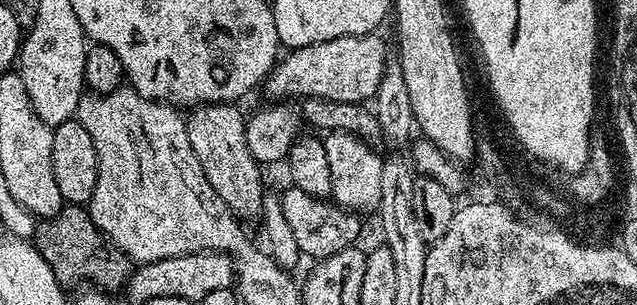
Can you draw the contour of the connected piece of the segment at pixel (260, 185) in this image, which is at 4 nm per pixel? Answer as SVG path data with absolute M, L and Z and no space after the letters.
M210 102L195 107L186 118L190 148L194 148L194 156L198 156L198 164L202 164L206 180L210 180L210 188L214 188L218 196L222 196L232 213L241 220L259 219L266 187L264 178L260 175L261 163L254 160L248 147L244 131L245 115L240 115L238 107L231 102Z

